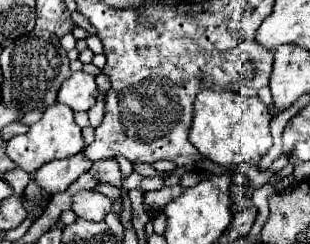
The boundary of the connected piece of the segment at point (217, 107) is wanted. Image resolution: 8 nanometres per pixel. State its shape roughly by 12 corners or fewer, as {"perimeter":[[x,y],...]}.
{"perimeter":[[202,88],[190,142],[220,166],[270,150],[258,96]]}

